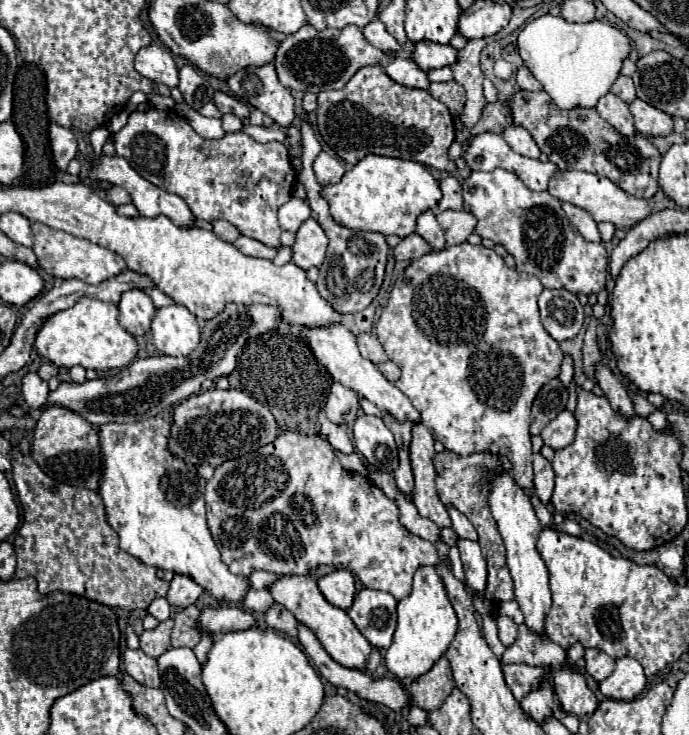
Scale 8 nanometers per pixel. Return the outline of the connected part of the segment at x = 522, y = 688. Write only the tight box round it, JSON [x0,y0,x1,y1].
[504,663,544,701]

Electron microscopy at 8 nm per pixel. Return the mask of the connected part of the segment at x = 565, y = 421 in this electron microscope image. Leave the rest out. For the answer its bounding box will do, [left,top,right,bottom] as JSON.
[540,411,576,449]

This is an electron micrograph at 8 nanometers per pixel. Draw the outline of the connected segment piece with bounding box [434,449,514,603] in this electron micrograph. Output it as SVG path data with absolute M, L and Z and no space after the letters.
M444 449L442 453L436 453L434 467L436 467L436 489L438 489L442 503L450 503L456 509L460 509L478 531L478 543L480 543L482 553L484 553L486 563L488 563L488 583L486 583L486 591L484 591L486 599L492 603L512 601L514 599L514 585L512 585L512 577L510 577L508 567L506 567L504 541L498 533L498 525L492 517L490 505L488 505L490 479L500 475L500 473L508 473L502 467L500 457L496 453L490 453L490 451L480 451L480 453L472 453L472 455L462 457L458 453Z

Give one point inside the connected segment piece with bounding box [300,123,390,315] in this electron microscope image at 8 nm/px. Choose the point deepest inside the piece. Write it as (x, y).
(350, 277)

